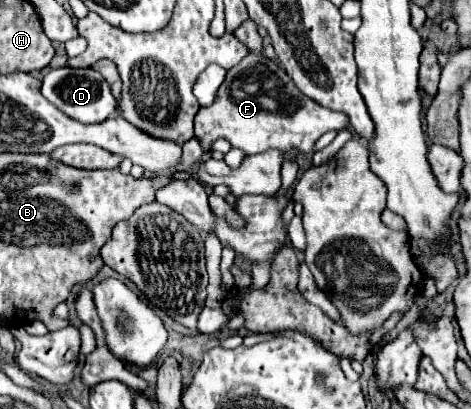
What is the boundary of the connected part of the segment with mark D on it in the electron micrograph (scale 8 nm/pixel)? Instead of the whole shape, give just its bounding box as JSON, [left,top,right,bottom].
[40,67,116,123]

